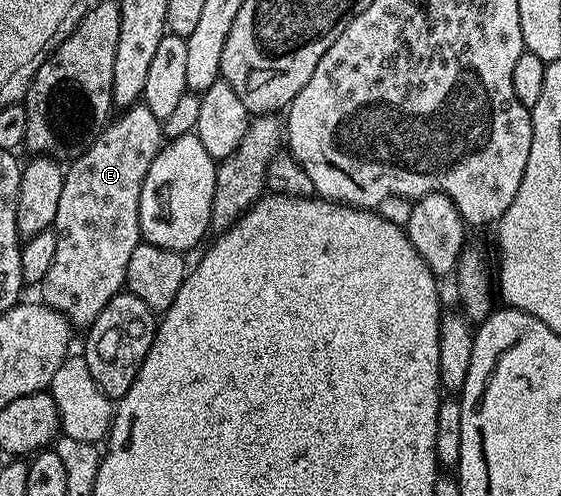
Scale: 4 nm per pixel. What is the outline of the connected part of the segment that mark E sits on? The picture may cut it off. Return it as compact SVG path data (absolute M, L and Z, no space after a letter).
M136 103L122 110L123 117L110 122L95 138L85 152L70 162L63 178L61 203L57 203L57 255L53 255L53 267L45 275L41 286L42 300L50 308L63 314L72 326L89 327L97 315L124 288L127 268L133 251L141 244L139 235L139 200L141 183L164 144L163 126L149 111L149 107Z

